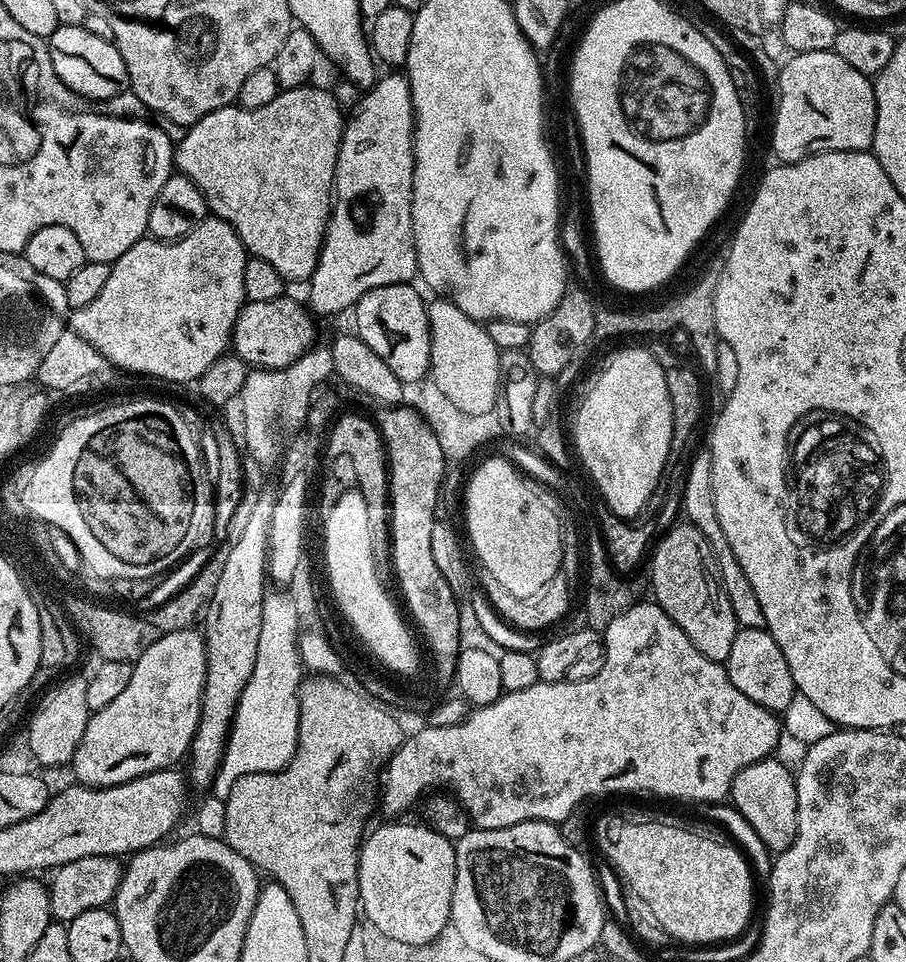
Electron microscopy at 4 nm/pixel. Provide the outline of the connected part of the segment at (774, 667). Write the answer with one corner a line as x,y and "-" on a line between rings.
740,628
734,638
734,646
730,646
730,654
726,661
728,677
750,702
758,702
766,710
783,714
786,706
798,695
794,686
794,677
790,674
790,666
786,666
786,657
778,650
778,642
768,633
767,628

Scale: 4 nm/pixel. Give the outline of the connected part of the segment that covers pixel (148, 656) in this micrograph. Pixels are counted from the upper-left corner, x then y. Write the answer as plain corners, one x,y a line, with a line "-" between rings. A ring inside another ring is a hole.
187,628
157,635
154,646
132,664
130,686
110,706
91,713
70,765
75,783
109,788
179,765
187,757
200,721
206,650
199,631

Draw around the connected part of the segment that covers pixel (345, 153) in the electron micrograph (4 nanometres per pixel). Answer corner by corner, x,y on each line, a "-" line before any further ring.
392,70
389,76
381,75
371,88
363,93
360,105
353,110
352,116
347,117
342,142
338,150
338,162
336,163
336,186
332,201
332,215
328,218
328,227
324,230
324,245
318,258
318,266
314,270
312,279
307,285
308,300
306,304
317,317
332,316
335,312
344,312
356,305
359,300
370,290
387,284
406,284
417,279
416,271
416,247
414,246
414,234
412,233
412,183
414,182
414,130
416,129
416,115
412,109
412,95
408,85
407,75

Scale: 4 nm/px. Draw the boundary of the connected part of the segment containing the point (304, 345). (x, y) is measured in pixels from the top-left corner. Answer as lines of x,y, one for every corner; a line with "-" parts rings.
285,294
270,302
247,301
232,331
231,351
253,369
289,368
317,343
313,313
303,303

